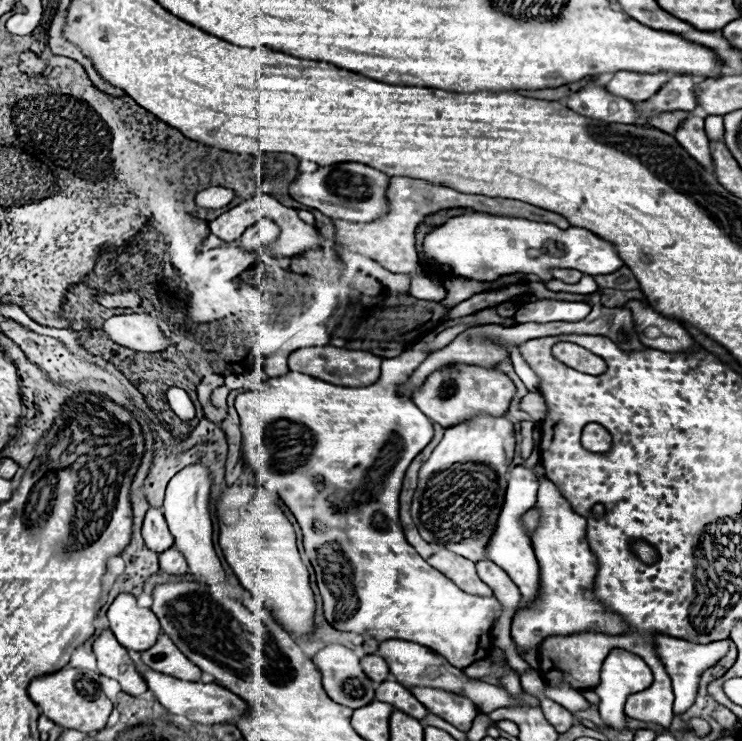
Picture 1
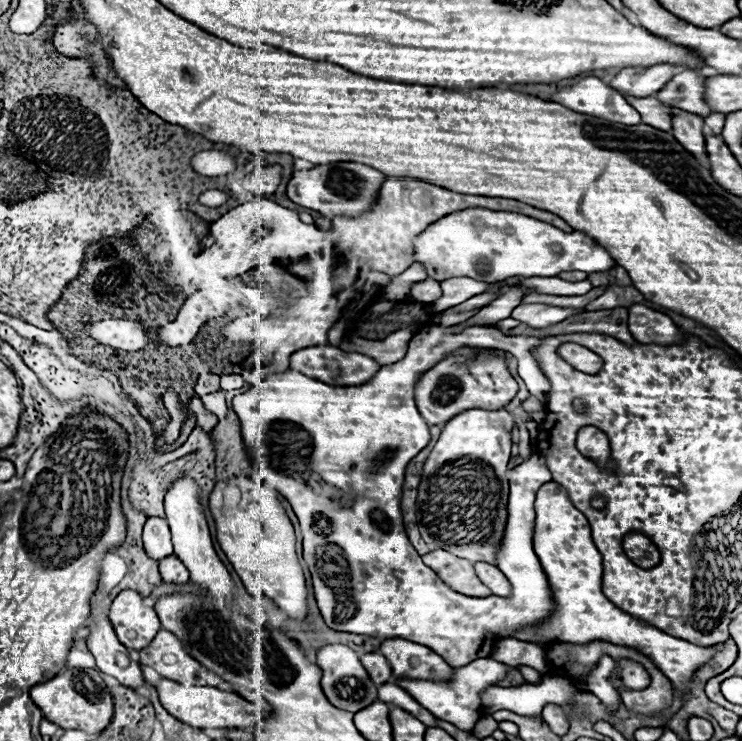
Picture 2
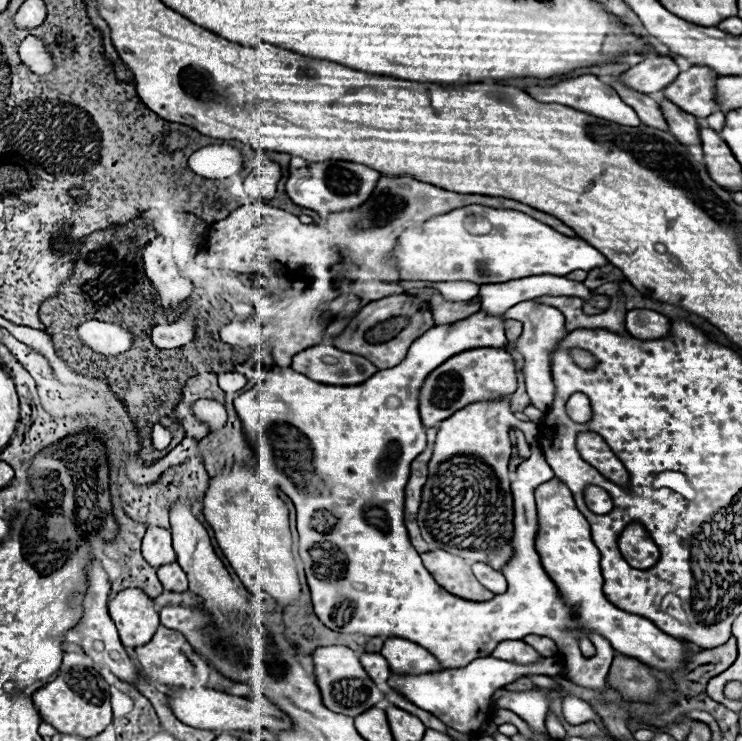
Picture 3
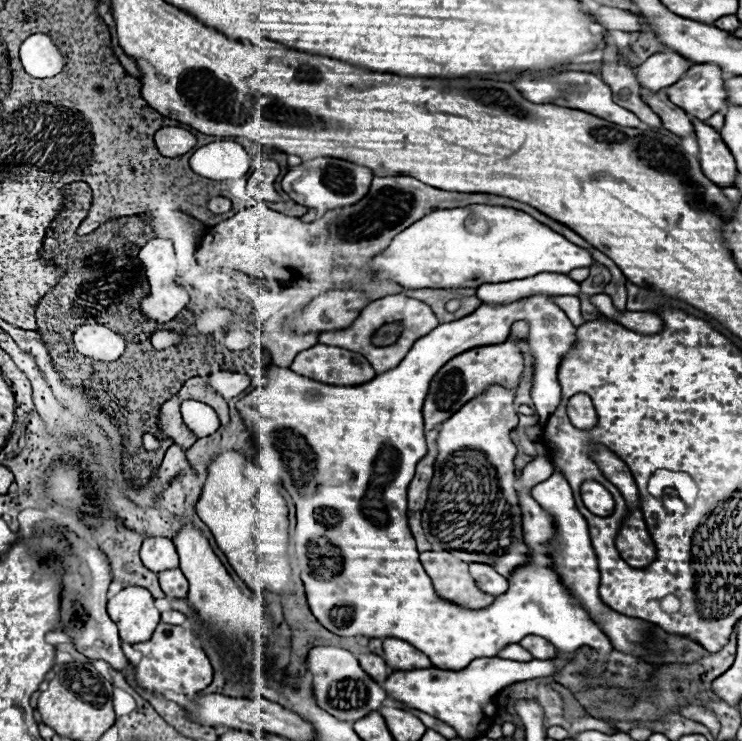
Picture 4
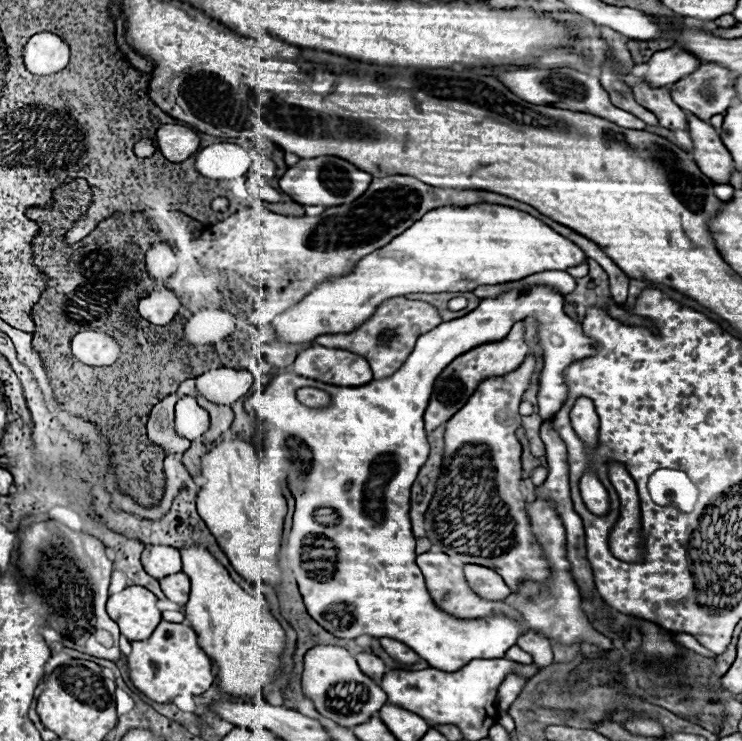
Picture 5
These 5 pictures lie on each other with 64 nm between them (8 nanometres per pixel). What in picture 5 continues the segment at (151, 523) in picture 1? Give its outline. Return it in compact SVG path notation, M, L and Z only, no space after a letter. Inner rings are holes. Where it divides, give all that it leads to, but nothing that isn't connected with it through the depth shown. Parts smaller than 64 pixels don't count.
M148 546L142 552L142 566L148 576L162 580L168 574L182 572L180 552L170 546Z

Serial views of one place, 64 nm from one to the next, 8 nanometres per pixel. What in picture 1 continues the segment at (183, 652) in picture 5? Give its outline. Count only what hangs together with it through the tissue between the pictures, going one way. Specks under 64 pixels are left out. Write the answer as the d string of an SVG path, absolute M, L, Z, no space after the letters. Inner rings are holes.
M160 632L152 648L142 650L142 662L156 672L170 674L174 678L188 680L188 682L200 682L204 674L190 658L186 658L180 652L180 648L172 642L172 638L166 632Z

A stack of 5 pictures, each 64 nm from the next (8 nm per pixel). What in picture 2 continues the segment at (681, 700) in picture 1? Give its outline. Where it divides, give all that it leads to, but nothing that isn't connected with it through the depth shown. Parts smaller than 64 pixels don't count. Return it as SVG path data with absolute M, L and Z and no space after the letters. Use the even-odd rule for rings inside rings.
M546 482L544 486L540 486L538 494L536 494L536 530L534 530L534 550L542 562L542 568L548 576L548 582L552 586L552 594L554 594L554 602L556 602L556 610L554 614L550 616L550 620L546 624L542 624L542 628L528 628L526 632L518 632L514 638L518 640L528 640L528 638L534 638L534 636L544 636L544 638L568 638L568 642L574 642L574 644L588 644L592 640L606 640L606 642L612 642L612 644L618 644L618 646L630 646L630 648L636 648L640 650L644 656L648 656L656 668L668 676L680 690L684 690L690 680L692 680L692 674L702 666L706 664L712 654L714 654L714 648L716 646L708 646L708 648L700 648L692 642L686 642L682 638L674 638L622 610L618 610L600 590L600 584L602 584L602 556L600 552L596 550L592 538L590 538L590 526L588 526L588 520L586 516L574 508L574 504L570 502L568 498L568 492L566 488L562 488L560 484L556 482Z

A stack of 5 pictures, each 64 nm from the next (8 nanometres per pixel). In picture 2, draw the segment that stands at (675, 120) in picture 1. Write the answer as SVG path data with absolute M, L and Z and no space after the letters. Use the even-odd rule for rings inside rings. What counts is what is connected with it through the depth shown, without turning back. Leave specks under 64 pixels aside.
M624 94L624 98L640 112L644 124L654 126L658 130L672 130L670 112L662 102L658 102L656 98L636 98L636 96L628 96L628 94Z

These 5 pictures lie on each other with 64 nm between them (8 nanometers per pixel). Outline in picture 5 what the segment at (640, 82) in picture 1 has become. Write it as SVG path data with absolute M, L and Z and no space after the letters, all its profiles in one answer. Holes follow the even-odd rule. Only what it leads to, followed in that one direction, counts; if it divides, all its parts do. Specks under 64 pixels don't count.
M668 48L656 52L650 62L634 66L635 76L644 78L652 86L670 86L678 82L682 76L692 74L702 60L690 54L684 48Z

